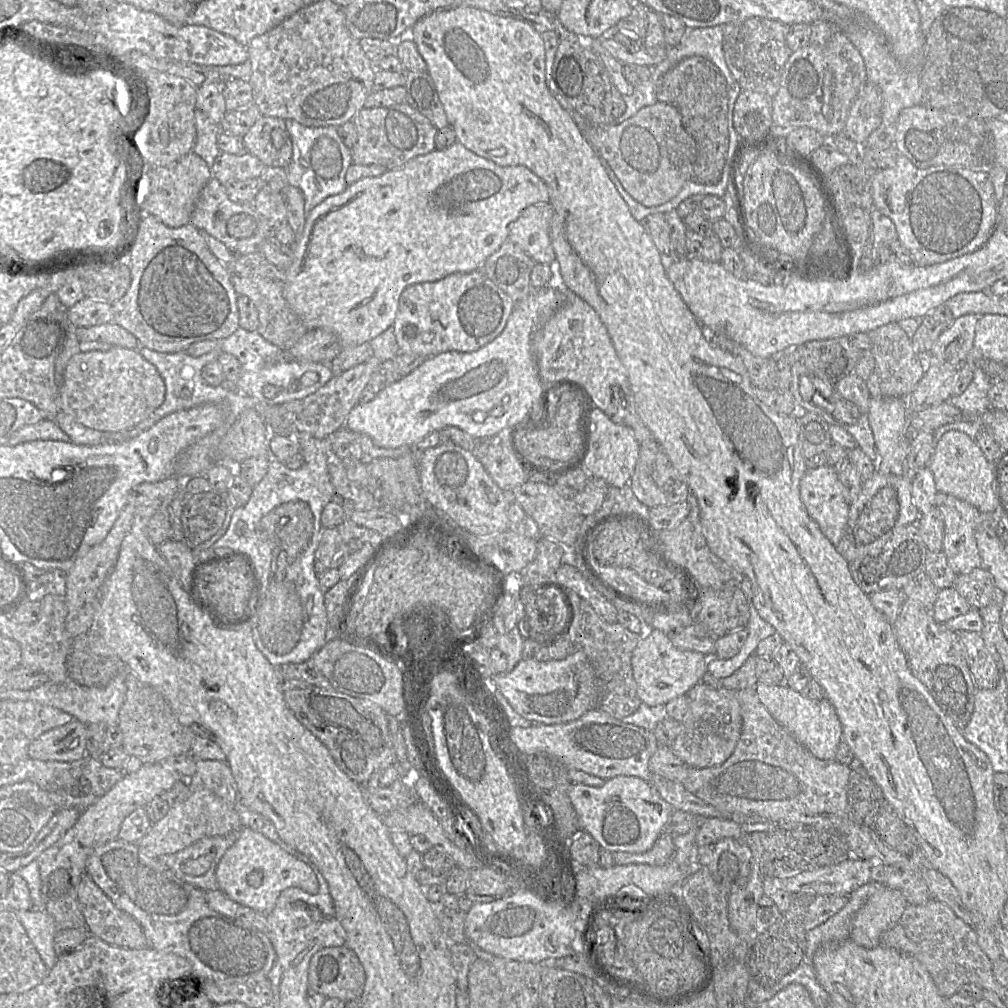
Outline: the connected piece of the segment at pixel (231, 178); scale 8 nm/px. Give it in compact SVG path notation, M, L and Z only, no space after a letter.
M246 150L238 155L221 152L210 166L212 177L221 184L258 178L265 167L258 158Z

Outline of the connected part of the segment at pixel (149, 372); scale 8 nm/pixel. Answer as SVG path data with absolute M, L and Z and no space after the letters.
M112 347L106 351L79 352L68 362L59 390L59 412L100 432L121 432L146 420L165 399L166 386L156 367L136 349Z

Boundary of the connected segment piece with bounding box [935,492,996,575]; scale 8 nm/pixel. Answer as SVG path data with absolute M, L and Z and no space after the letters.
M942 492L936 494L935 505L942 514L944 521L942 551L953 572L960 575L981 567L975 531L981 524L991 524L994 527L996 513L983 513L974 506Z

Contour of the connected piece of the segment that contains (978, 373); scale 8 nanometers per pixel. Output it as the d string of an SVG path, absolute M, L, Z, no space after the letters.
M977 367L972 382L966 390L958 395L952 396L949 400L951 404L958 407L964 417L953 423L945 424L933 431L935 441L949 430L958 430L966 433L974 439L978 431L983 428L979 421L979 416L990 409L988 392L992 386L992 381L981 367Z

